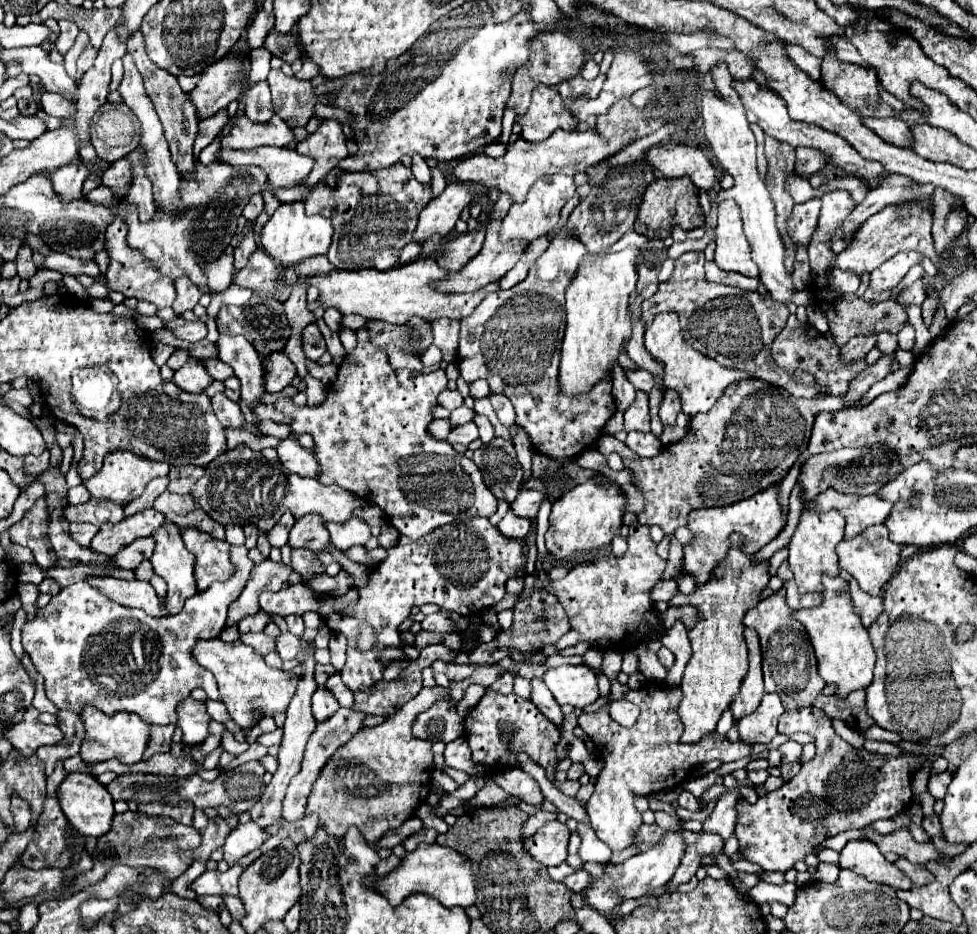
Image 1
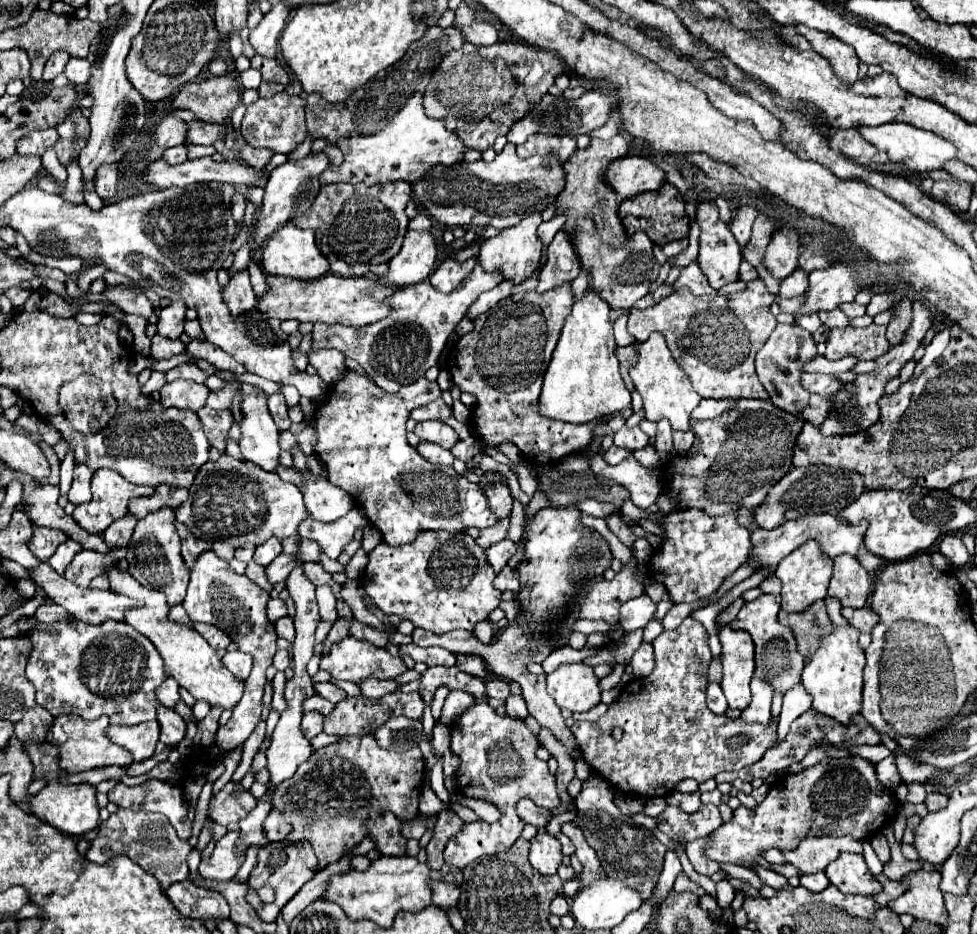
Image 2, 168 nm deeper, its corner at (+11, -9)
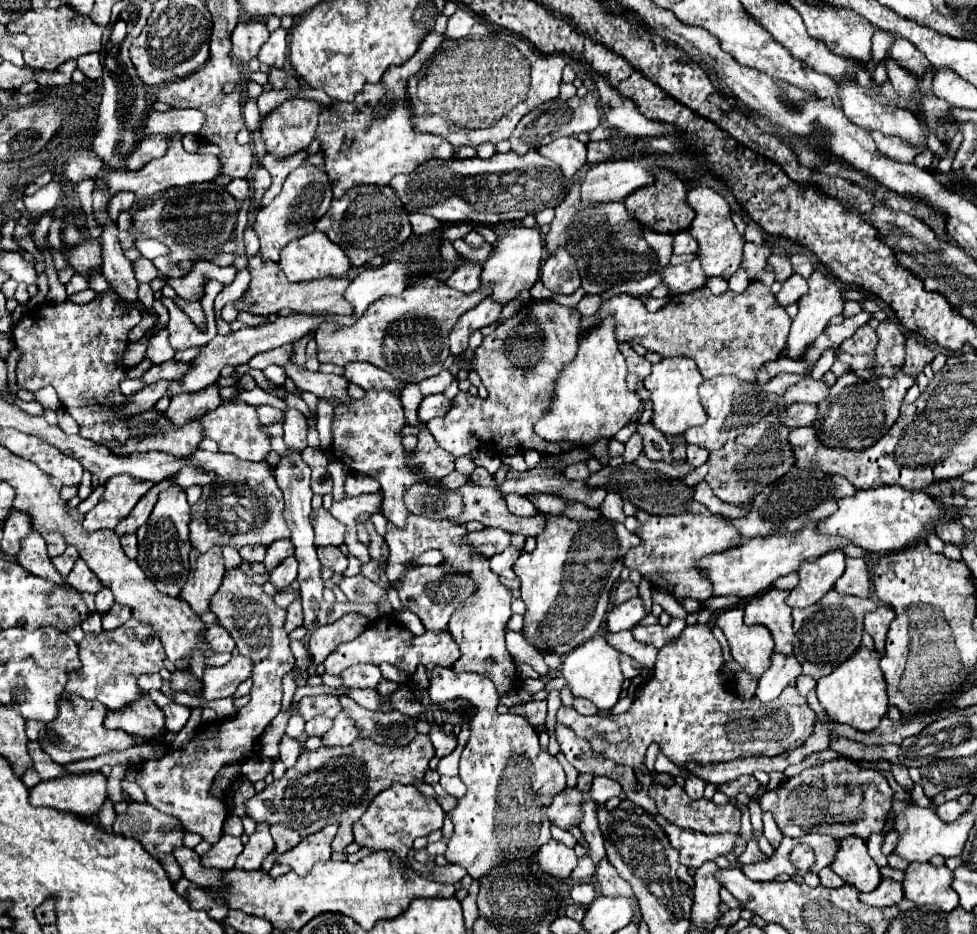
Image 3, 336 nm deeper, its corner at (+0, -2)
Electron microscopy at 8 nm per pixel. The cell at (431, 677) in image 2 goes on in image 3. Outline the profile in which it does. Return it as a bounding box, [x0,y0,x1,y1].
[428,665,566,879]

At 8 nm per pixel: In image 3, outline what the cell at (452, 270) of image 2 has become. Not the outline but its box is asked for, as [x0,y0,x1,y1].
[446,263,482,291]

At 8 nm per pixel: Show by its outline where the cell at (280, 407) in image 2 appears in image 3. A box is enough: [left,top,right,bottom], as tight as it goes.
[284,407,308,451]

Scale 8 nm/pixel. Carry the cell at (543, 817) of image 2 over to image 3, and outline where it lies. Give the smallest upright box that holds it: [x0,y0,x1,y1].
[548,787,580,829]

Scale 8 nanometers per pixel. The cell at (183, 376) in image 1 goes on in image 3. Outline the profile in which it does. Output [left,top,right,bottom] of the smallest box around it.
[166,383,222,425]

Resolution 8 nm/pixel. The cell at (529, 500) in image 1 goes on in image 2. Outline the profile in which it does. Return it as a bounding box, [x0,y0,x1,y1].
[477,518,509,548]

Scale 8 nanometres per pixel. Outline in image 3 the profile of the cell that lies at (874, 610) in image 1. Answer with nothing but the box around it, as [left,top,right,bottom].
[864,605,896,651]

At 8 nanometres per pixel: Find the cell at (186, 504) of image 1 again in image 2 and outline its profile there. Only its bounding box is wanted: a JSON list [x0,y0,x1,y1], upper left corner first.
[175,522,211,570]

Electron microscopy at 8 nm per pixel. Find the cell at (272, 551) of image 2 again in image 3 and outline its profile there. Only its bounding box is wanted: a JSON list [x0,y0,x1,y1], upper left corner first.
[264,539,294,571]

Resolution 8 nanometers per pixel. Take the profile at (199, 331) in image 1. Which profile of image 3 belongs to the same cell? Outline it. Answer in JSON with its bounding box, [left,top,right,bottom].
[146,329,174,363]

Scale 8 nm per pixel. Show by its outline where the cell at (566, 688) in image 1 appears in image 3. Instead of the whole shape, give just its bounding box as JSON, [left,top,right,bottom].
[560,635,624,709]

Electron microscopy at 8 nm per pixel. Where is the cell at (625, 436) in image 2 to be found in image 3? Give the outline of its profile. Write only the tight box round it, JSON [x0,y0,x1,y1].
[624,431,644,463]

